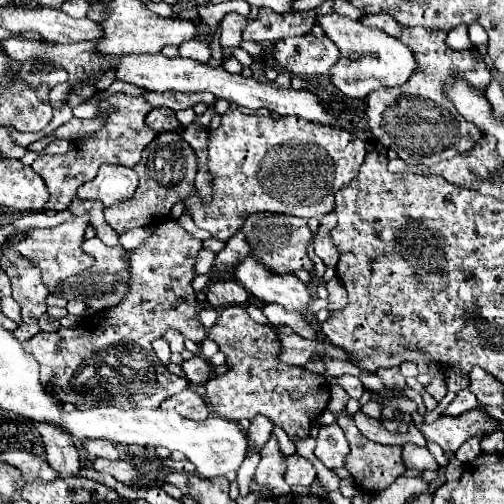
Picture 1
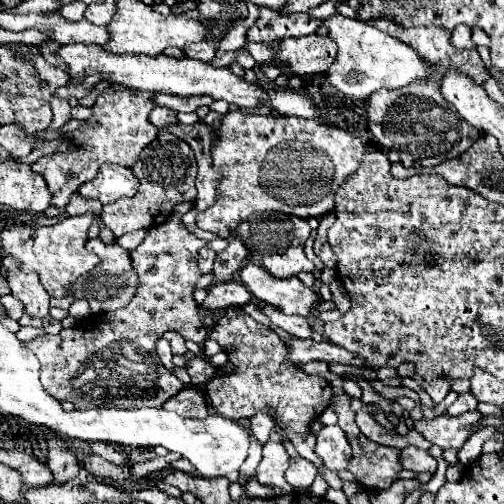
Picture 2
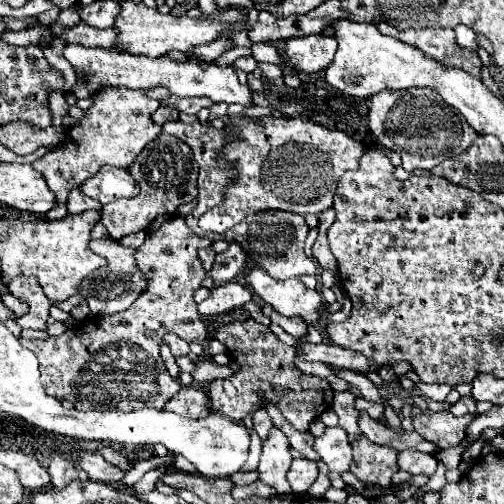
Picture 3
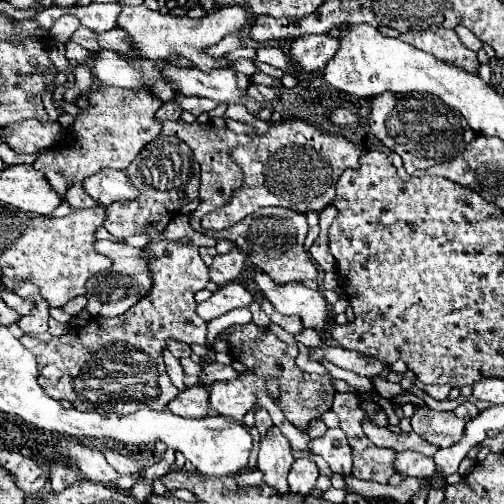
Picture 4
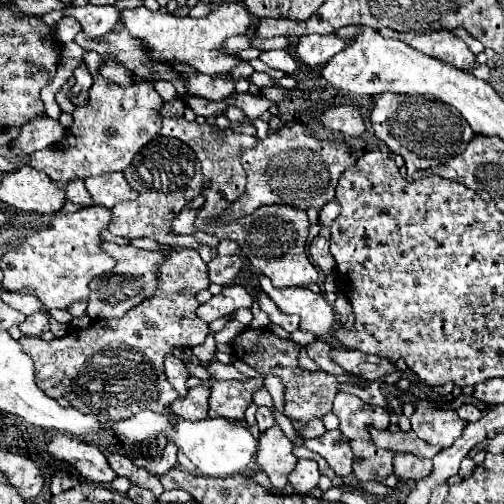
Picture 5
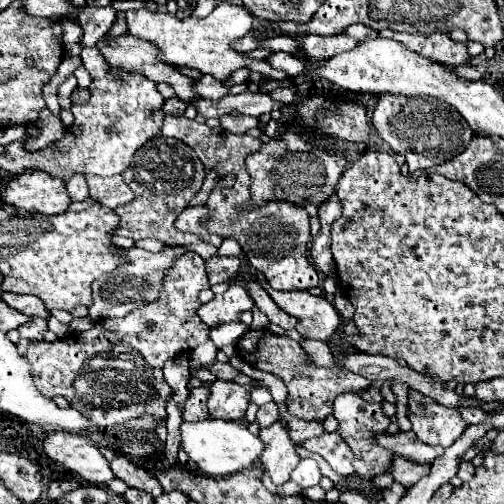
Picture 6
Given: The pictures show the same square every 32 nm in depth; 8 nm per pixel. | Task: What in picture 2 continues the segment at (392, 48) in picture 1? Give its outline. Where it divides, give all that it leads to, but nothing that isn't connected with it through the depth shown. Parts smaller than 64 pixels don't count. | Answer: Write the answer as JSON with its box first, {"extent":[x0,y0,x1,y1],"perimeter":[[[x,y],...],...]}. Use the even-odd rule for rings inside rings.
{"extent":[324,16,432,99],"perimeter":[[[332,16],[324,20],[324,26],[330,30],[330,38],[338,44],[336,60],[330,72],[326,72],[326,78],[346,96],[367,99],[372,92],[380,88],[404,88],[408,84],[422,82],[432,76],[430,64],[424,62],[414,48],[380,32],[368,22],[360,22],[346,16]]]}

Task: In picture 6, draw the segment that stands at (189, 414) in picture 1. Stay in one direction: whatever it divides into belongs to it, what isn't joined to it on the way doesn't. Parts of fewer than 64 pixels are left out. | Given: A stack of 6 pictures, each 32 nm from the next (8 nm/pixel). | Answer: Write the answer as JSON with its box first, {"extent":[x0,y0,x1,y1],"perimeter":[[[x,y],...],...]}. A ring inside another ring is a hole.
{"extent":[182,386,208,422],"perimeter":[[[198,386],[198,388],[190,388],[188,400],[182,404],[182,414],[186,422],[200,422],[208,418],[208,408],[206,408],[206,400],[208,400],[208,386]]]}

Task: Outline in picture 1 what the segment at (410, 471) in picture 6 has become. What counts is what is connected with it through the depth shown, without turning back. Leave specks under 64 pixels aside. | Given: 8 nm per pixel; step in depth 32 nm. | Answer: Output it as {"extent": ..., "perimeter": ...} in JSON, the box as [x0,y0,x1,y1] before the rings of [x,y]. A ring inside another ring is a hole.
{"extent":[402,444,438,470],"perimeter":[[[406,444],[402,448],[402,462],[406,468],[414,468],[414,470],[438,470],[436,460],[432,458],[432,454],[428,452],[428,448],[420,448],[414,444]]]}

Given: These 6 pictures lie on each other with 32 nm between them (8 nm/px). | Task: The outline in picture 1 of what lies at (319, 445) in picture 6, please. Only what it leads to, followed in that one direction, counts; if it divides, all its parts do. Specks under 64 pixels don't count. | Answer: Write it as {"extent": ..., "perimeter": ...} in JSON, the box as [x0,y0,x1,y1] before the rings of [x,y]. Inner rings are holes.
{"extent":[314,422,350,470],"perimeter":[[[334,422],[330,426],[322,426],[316,438],[316,450],[314,454],[324,462],[326,468],[334,470],[334,468],[342,468],[344,460],[350,452],[350,446],[344,438],[342,428]]]}

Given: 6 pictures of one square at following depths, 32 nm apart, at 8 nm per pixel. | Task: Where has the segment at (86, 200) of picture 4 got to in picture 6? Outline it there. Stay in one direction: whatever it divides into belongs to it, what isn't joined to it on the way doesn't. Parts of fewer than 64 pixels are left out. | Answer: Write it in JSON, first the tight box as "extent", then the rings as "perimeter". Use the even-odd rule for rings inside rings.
{"extent":[66,176,88,202],"perimeter":[[[70,176],[68,182],[66,182],[66,188],[68,188],[68,194],[74,202],[80,202],[80,200],[86,200],[88,198],[88,186],[86,186],[86,176]]]}

